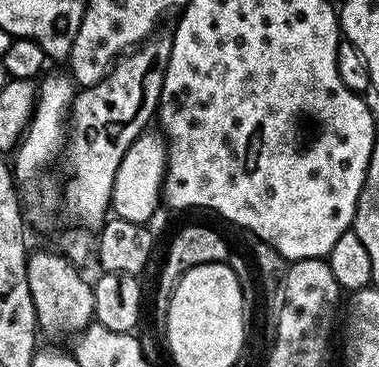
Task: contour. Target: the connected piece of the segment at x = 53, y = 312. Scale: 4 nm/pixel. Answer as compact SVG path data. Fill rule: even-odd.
M37 251L26 258L27 285L31 289L31 297L37 314L37 325L42 336L50 335L53 339L61 339L65 331L80 333L94 322L93 283L80 275L78 268L70 263L64 255L53 251Z

